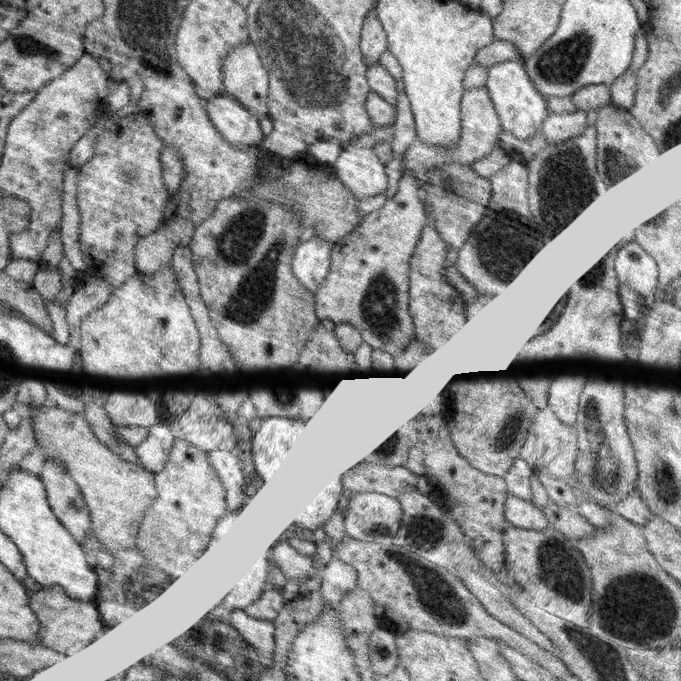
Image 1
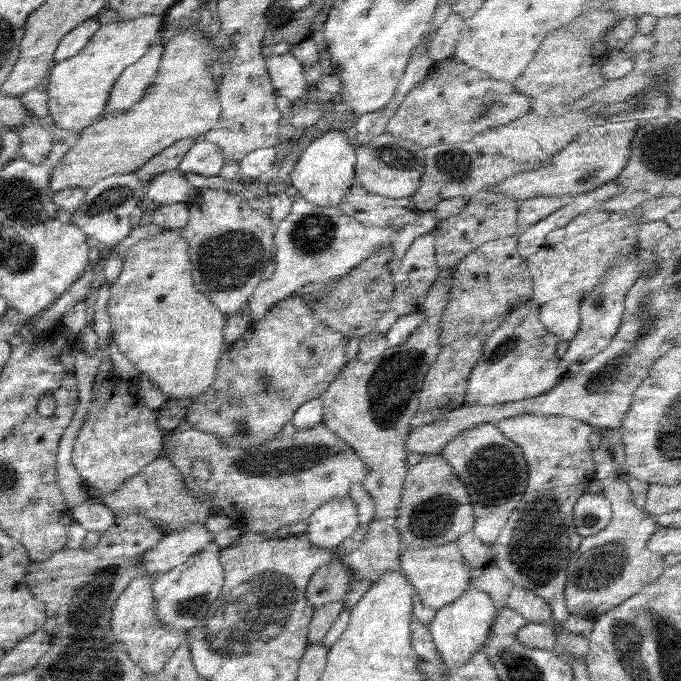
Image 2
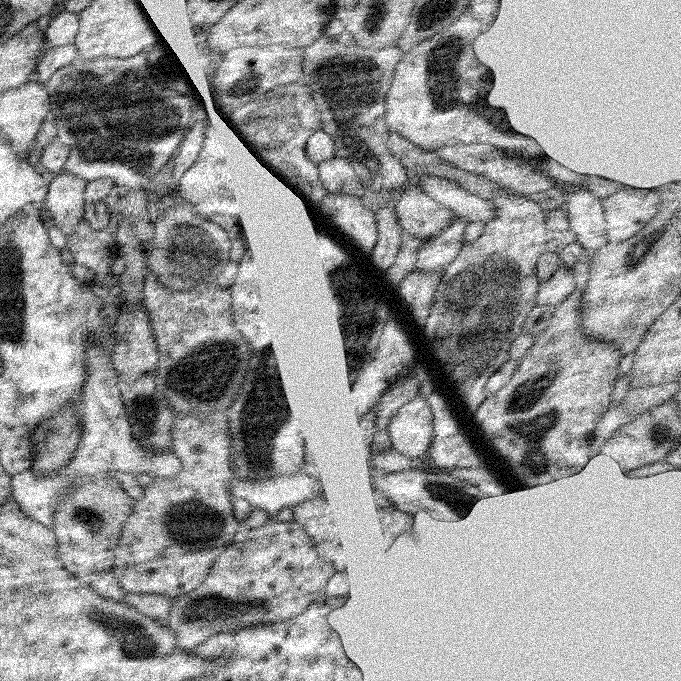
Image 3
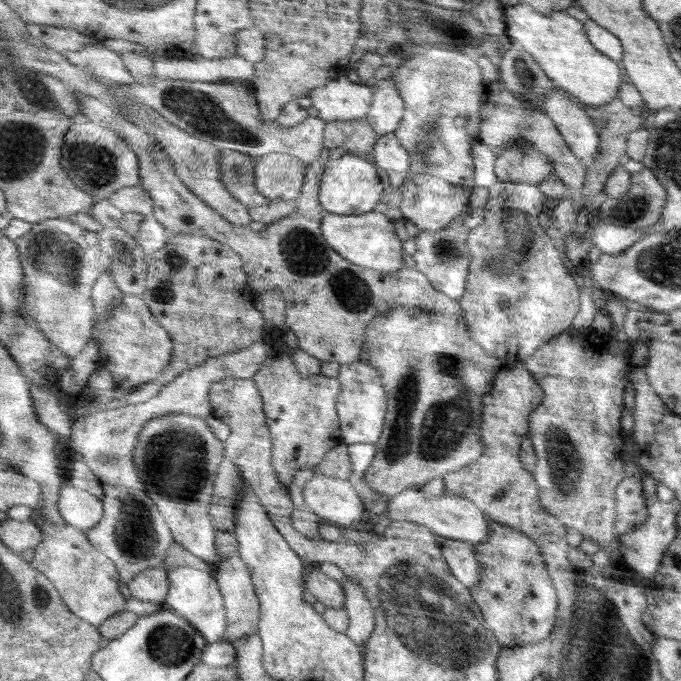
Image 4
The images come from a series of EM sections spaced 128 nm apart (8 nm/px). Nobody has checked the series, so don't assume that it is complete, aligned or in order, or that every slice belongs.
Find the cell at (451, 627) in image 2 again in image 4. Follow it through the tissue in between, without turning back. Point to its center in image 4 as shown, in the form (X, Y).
(195, 595)

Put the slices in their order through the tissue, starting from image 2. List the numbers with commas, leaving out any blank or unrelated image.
2, 1, 4, 3

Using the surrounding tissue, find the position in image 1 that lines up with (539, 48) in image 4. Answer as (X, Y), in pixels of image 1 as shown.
(72, 557)

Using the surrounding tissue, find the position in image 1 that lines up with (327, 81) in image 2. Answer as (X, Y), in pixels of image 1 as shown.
(284, 591)

